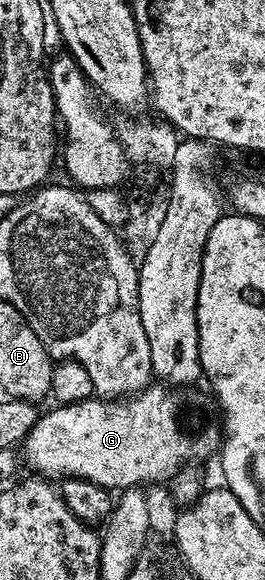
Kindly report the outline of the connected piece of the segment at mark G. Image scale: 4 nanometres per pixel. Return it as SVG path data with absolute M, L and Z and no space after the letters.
M149 385L142 391L137 391L131 397L121 397L118 399L105 399L93 397L91 399L83 399L80 403L66 403L63 405L53 406L53 411L48 411L37 418L36 424L32 426L28 435L22 442L22 459L28 462L29 472L35 473L40 477L47 477L49 480L56 481L61 477L71 477L74 479L88 479L91 483L96 483L100 487L109 489L127 489L129 487L140 487L144 483L160 483L163 481L171 481L182 469L189 465L200 465L203 459L208 459L217 454L222 446L222 431L219 426L216 427L212 423L204 423L201 427L183 427L184 418L188 415L188 399L183 390L169 389L164 385Z

